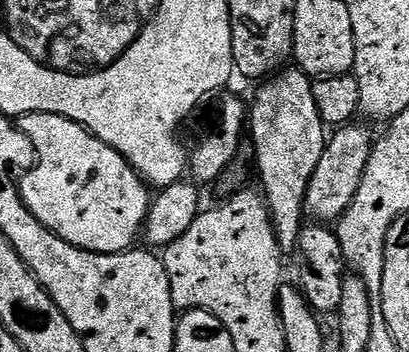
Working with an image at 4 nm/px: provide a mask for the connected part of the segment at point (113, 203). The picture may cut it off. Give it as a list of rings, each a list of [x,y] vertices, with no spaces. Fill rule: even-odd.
[[[27,113],[19,118],[18,124],[24,134],[32,141],[32,145],[36,149],[36,163],[19,178],[20,194],[26,203],[28,210],[37,217],[39,221],[46,226],[52,233],[56,233],[66,243],[70,243],[79,249],[85,249],[91,253],[127,253],[129,249],[137,244],[136,236],[139,238],[144,232],[144,222],[148,219],[148,206],[150,204],[149,186],[143,177],[132,168],[132,164],[121,155],[118,151],[114,151],[114,147],[110,147],[106,143],[102,143],[102,139],[98,139],[88,129],[83,129],[78,123],[74,123],[65,117],[58,115],[50,115],[49,113]]]

